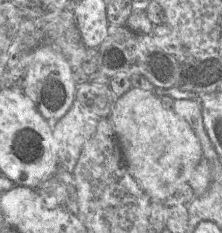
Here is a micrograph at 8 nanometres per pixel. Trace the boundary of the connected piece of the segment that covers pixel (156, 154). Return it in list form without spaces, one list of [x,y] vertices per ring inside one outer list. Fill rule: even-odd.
[[[132,86],[116,99],[109,119],[128,171],[150,200],[165,201],[182,185],[188,184],[194,169],[203,159],[201,144],[190,125],[171,108],[166,108],[154,92]]]

